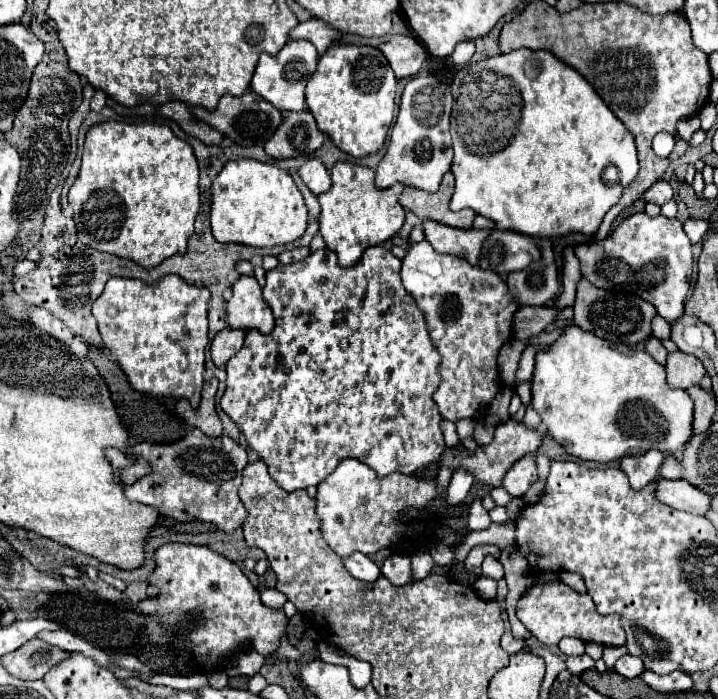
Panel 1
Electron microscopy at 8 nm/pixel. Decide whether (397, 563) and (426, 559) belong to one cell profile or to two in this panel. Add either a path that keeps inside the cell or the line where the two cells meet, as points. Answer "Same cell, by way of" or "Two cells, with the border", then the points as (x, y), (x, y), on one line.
Two cells, with the border (410, 556), (413, 568), (413, 577), (415, 577), (415, 580)

